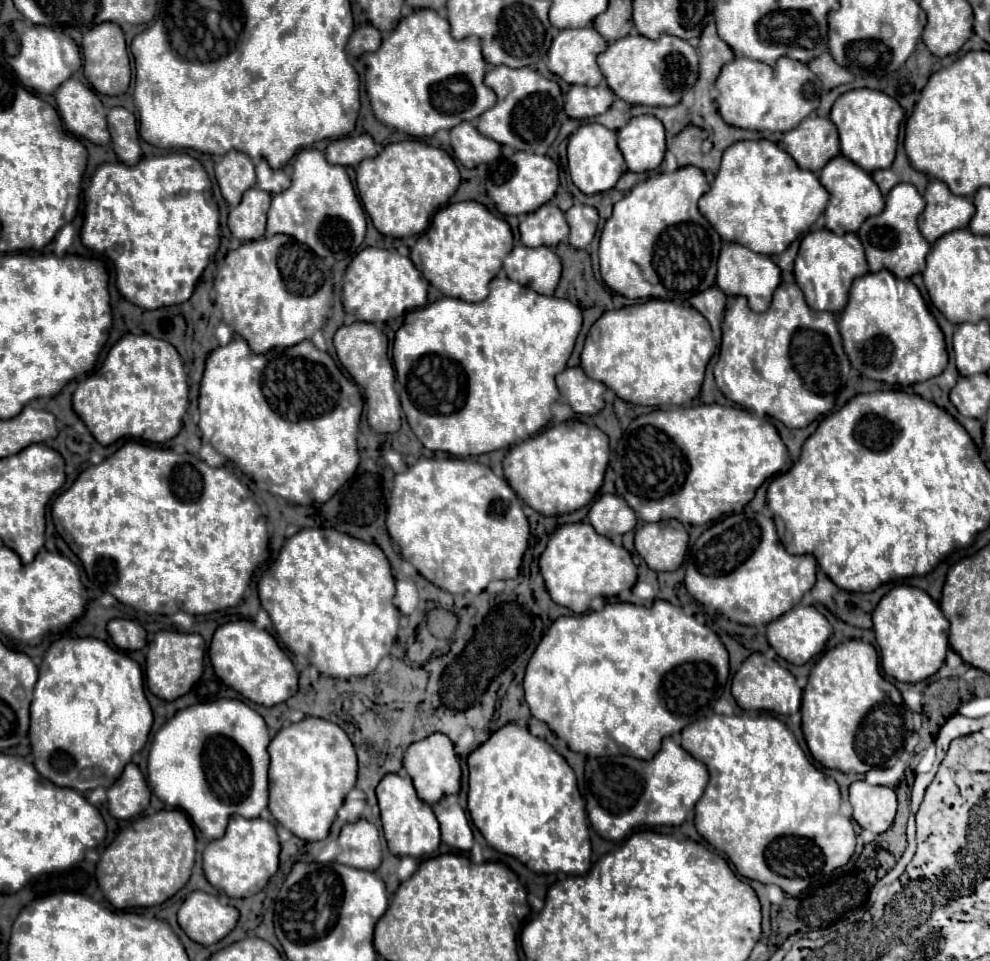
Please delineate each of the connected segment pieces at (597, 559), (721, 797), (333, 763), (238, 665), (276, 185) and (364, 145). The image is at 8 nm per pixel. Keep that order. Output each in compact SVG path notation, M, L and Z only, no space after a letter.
M570 523L558 527L540 555L540 573L550 597L574 613L584 613L592 597L614 597L636 583L636 565L622 545L614 545L608 537L594 531L590 523Z
M710 715L710 717L704 717L702 721L694 721L690 725L686 725L682 729L682 747L698 761L702 761L706 767L708 767L708 773L710 773L710 781L708 781L708 787L704 791L704 795L700 797L698 805L696 805L696 829L698 833L718 851L722 851L736 867L736 871L746 877L746 879L756 879L760 883L774 883L778 887L782 887L788 895L798 895L802 893L804 889L808 889L816 879L820 879L822 875L828 875L830 871L842 867L848 863L848 859L852 857L854 853L854 847L856 847L856 835L854 835L854 829L852 829L852 823L850 819L846 819L842 813L840 813L840 791L838 791L838 783L824 775L824 771L820 767L816 767L806 755L804 751L800 749L796 737L790 733L790 729L778 721L776 717L772 715Z
M306 717L300 723L292 723L290 727L284 727L276 733L276 737L268 745L270 753L270 813L272 817L292 831L296 837L304 841L320 841L328 837L330 825L336 819L338 809L344 803L344 797L348 791L356 785L356 773L358 773L358 761L356 751L348 735L342 727L336 723L318 719L318 717Z
M240 619L218 627L210 645L210 661L216 675L226 685L258 705L278 705L298 691L298 671L294 669L290 657L280 649L270 633L258 629L252 621Z
M264 159L256 165L256 177L258 177L256 187L264 189L272 195L290 187L290 177L282 169L270 169L270 165Z
M358 135L358 137L342 137L342 139L332 141L324 153L330 163L344 165L344 167L346 165L356 167L362 159L374 157L378 151L370 135Z

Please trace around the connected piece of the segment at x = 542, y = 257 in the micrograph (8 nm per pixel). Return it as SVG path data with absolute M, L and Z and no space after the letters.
M520 245L504 259L504 271L512 281L522 281L522 285L530 285L536 293L554 295L562 275L562 261L550 247Z

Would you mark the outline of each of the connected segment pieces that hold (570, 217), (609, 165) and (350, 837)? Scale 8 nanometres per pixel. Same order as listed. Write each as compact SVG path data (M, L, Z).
M578 203L566 211L566 221L570 225L570 245L584 249L594 239L598 227L598 211L590 205Z
M600 123L582 125L576 133L570 135L568 141L568 169L574 185L586 195L612 189L620 179L620 175L626 171L624 157L618 149L616 131L610 131Z
M360 819L356 823L344 825L338 837L338 845L340 845L340 853L336 857L338 863L366 871L376 871L380 867L382 861L380 833L376 825L372 825L370 821Z

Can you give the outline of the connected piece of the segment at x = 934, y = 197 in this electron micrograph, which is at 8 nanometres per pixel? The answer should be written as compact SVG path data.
M936 179L930 181L924 201L926 209L918 219L918 229L928 243L954 229L964 229L974 215L974 203L968 197L952 195L948 185Z

